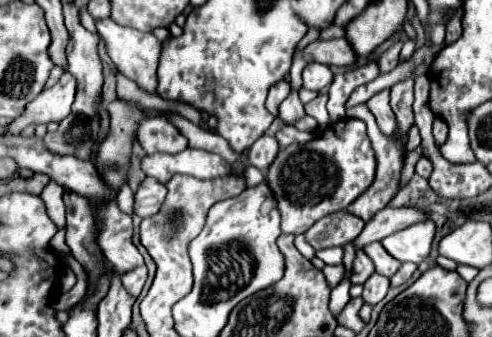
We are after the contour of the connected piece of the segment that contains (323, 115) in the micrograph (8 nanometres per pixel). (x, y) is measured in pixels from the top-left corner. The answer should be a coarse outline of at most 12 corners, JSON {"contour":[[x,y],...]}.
{"contour":[[326,91],[314,101],[304,105],[306,113],[318,125],[330,125],[326,109]]}

